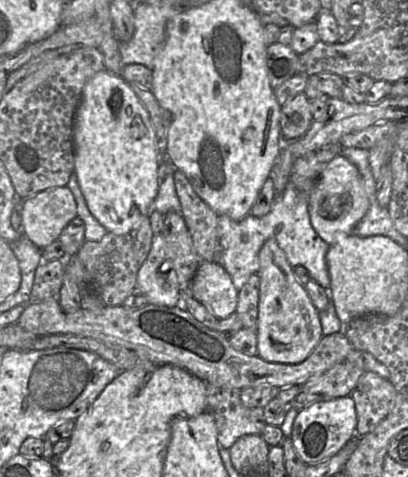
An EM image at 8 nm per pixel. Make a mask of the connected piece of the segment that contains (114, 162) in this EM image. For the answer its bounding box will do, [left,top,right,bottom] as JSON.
[73,69,159,234]

